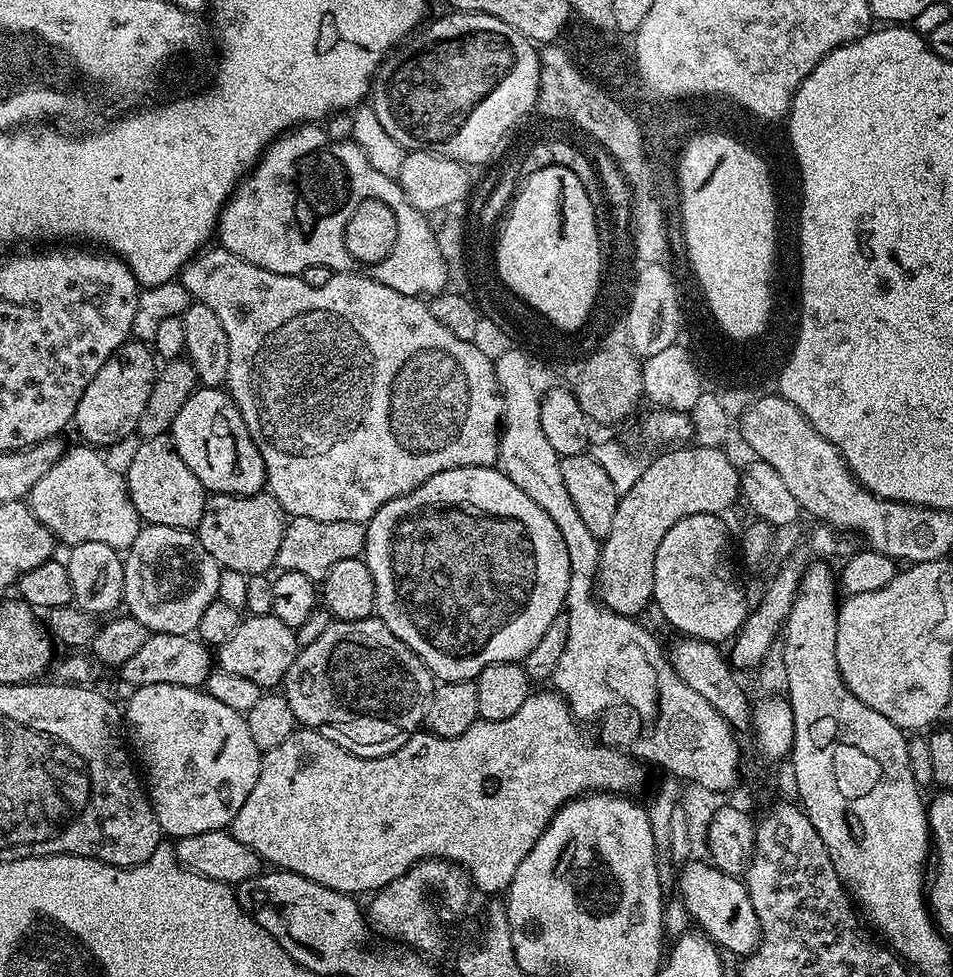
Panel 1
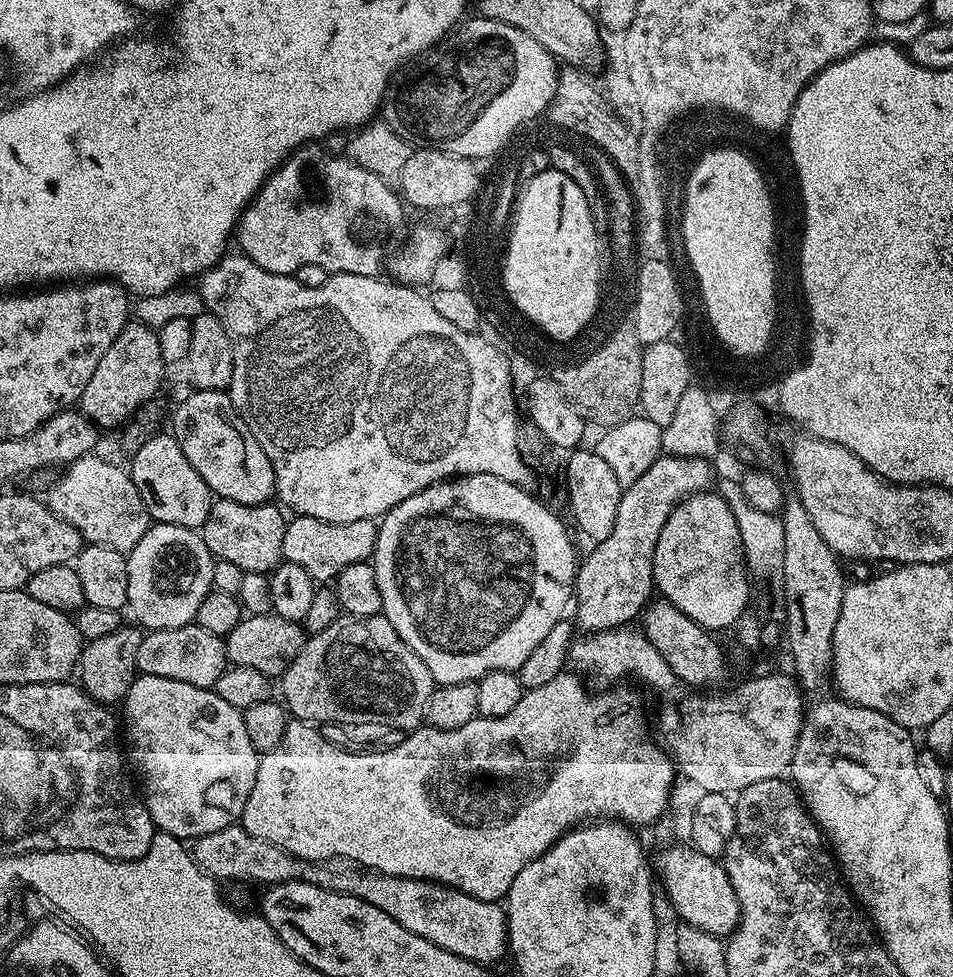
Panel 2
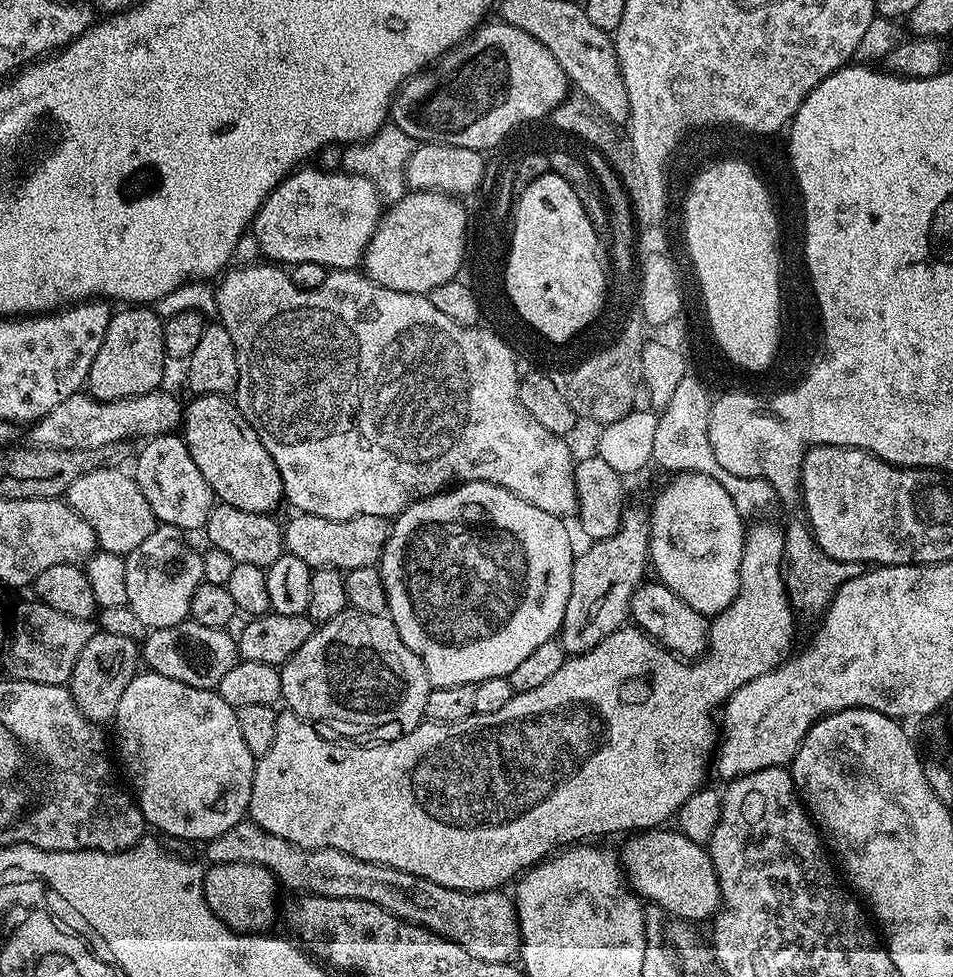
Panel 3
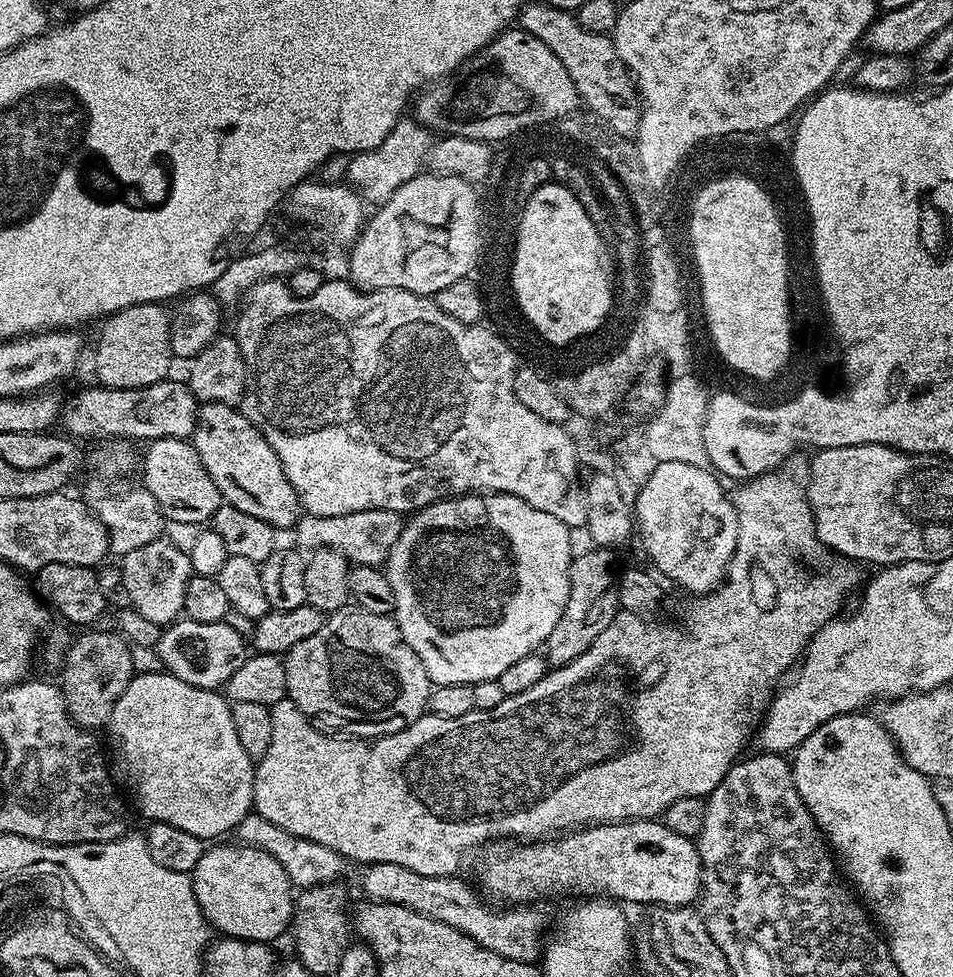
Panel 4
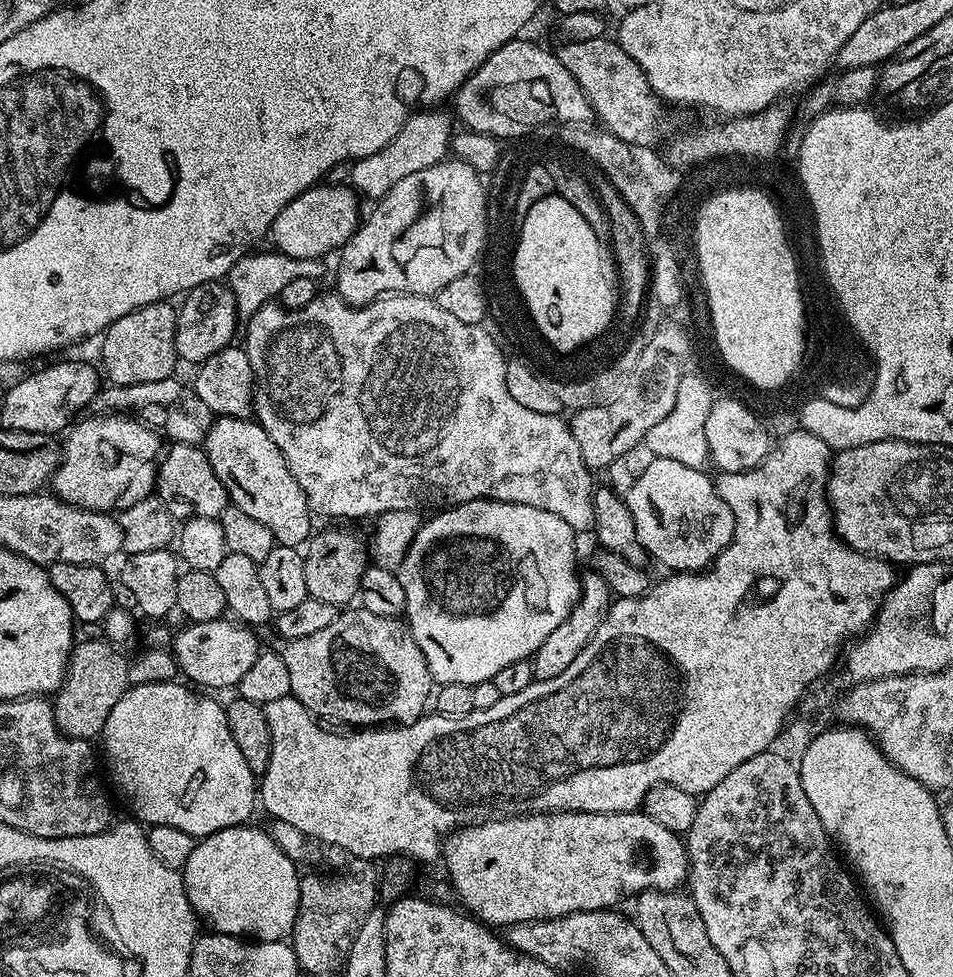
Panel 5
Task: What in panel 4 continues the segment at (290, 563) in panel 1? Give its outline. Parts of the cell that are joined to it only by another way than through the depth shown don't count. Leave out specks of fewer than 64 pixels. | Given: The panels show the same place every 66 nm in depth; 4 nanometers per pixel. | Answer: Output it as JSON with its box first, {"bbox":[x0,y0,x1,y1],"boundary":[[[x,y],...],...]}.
{"bbox":[294,510,405,568],"boundary":[[[358,510],[354,514],[333,516],[301,515],[294,526],[295,543],[304,550],[329,548],[341,552],[353,565],[365,564],[371,568],[387,565],[388,555],[404,529],[405,517],[394,510]]]}

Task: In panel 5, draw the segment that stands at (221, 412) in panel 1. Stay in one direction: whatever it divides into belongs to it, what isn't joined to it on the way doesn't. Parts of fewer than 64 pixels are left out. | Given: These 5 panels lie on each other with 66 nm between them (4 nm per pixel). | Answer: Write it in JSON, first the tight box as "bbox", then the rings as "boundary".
{"bbox":[202,416,314,548],"boundary":[[[216,416],[202,447],[210,466],[214,466],[214,474],[218,474],[218,482],[226,486],[229,501],[236,504],[238,510],[263,522],[270,534],[274,534],[277,544],[291,548],[307,545],[314,532],[312,507],[302,486],[298,486],[298,478],[290,474],[282,450],[274,446],[274,438],[266,434],[259,422],[252,418]]]}

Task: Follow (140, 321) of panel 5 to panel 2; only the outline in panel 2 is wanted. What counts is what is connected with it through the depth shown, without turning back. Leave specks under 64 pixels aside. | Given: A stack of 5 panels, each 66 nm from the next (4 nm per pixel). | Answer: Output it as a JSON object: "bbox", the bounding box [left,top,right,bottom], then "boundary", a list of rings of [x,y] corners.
{"bbox":[78,322,166,429],"boundary":[[[129,322],[114,338],[114,342],[110,342],[106,354],[102,354],[102,362],[98,362],[90,382],[86,382],[86,390],[82,390],[78,401],[79,411],[97,429],[119,429],[129,423],[144,404],[159,393],[156,391],[164,380],[164,371],[166,365],[162,358],[159,331],[139,322]]]}

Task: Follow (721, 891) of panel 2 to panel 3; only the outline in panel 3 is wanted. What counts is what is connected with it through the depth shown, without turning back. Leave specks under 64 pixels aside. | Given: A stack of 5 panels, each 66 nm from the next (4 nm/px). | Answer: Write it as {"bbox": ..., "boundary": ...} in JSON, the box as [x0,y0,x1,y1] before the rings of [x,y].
{"bbox":[622,826,720,922],"boundary":[[[664,826],[640,830],[625,839],[628,841],[624,844],[622,865],[627,881],[638,897],[643,898],[649,904],[657,904],[669,917],[689,922],[711,921],[720,911],[720,887],[707,847],[694,843],[678,830],[667,832],[668,830]]]}

